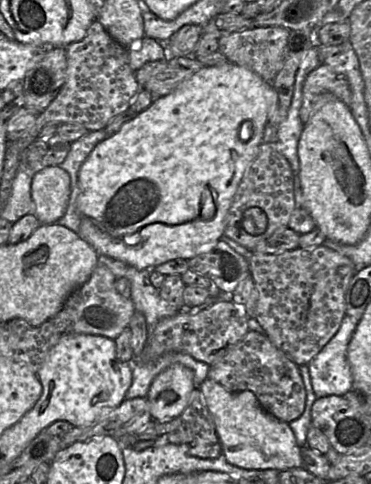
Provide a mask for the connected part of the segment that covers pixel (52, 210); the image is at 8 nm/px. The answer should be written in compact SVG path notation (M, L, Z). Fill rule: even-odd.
M60 166L34 174L31 182L33 214L40 224L54 224L65 214L70 195L70 176Z

